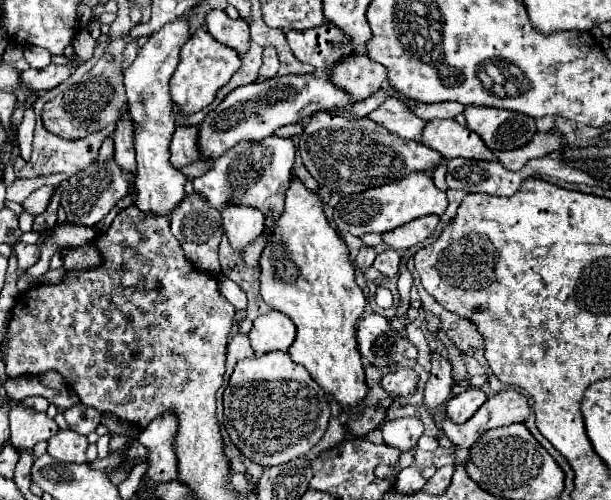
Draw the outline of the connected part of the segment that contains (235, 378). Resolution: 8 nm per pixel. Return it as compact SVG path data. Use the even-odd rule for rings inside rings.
M268 352L250 360L240 360L224 390L224 426L232 442L246 458L266 468L286 464L292 458L306 454L326 432L330 422L330 406L324 390L310 378L306 368L294 364L288 352Z

